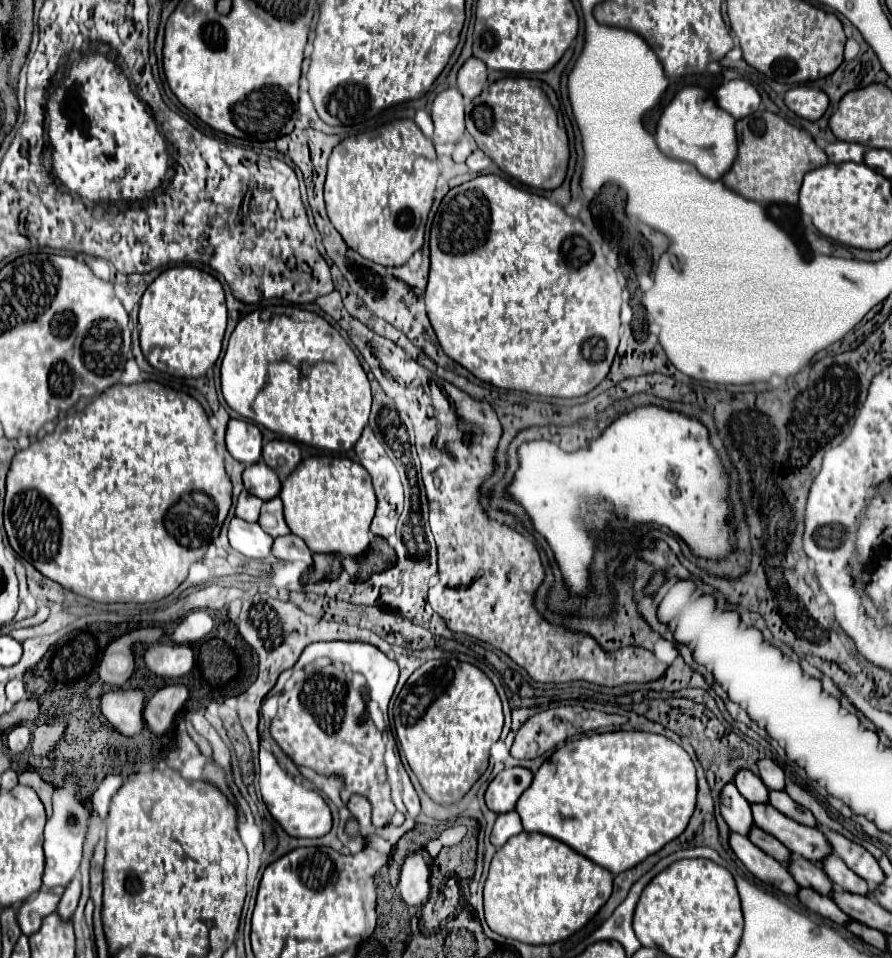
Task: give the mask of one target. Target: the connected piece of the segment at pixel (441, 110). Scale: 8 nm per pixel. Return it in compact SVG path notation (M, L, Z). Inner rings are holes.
M444 89L432 103L434 143L456 143L464 135L464 97L458 89Z

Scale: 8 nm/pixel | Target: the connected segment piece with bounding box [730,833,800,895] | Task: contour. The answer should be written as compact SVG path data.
M730 833L730 845L738 855L738 859L746 865L746 869L760 881L774 885L788 895L796 895L796 891L800 891L800 885L792 879L792 875L788 875L788 867L782 863L776 863L776 859L760 851L748 837Z

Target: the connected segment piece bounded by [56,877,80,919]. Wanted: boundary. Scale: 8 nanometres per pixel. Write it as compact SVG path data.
M74 877L74 879L68 883L66 891L64 891L64 895L62 895L60 903L58 903L58 911L56 911L56 913L58 913L62 919L68 919L68 917L76 911L78 899L80 899L80 877Z

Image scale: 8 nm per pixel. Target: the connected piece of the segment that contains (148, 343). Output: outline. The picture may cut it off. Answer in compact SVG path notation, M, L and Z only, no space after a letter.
M172 267L160 273L146 289L140 301L140 345L148 363L164 373L176 377L202 377L218 359L222 337L226 331L226 299L224 289L216 277L196 267Z

